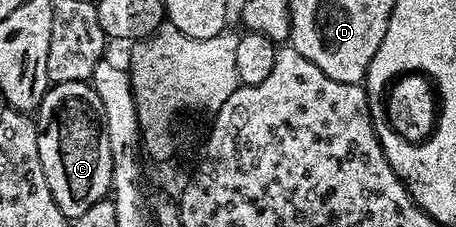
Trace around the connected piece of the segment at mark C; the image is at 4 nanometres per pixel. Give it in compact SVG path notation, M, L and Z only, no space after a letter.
M57 82L49 85L38 109L35 124L38 129L38 154L50 192L60 207L80 206L87 208L105 201L112 188L112 157L108 136L104 132L102 100L92 91L88 82Z

